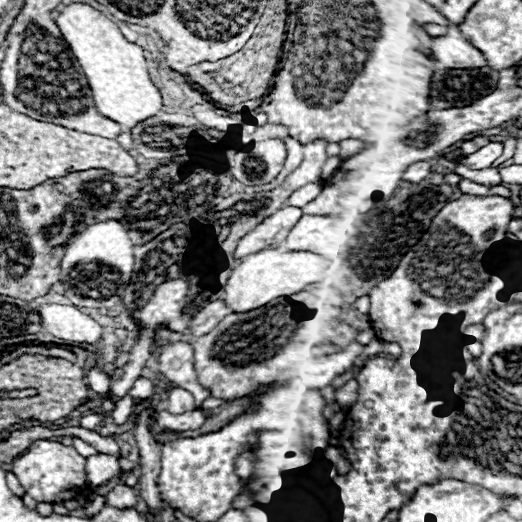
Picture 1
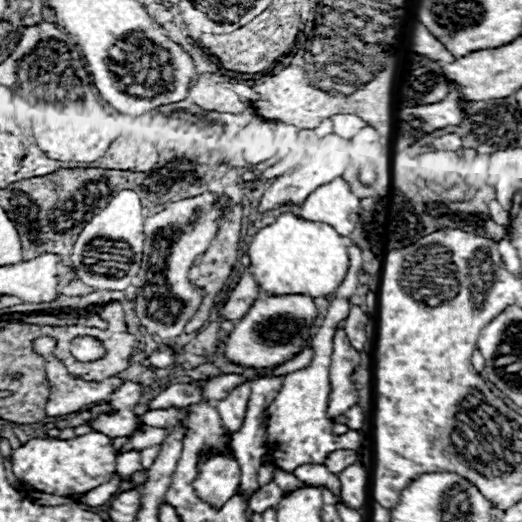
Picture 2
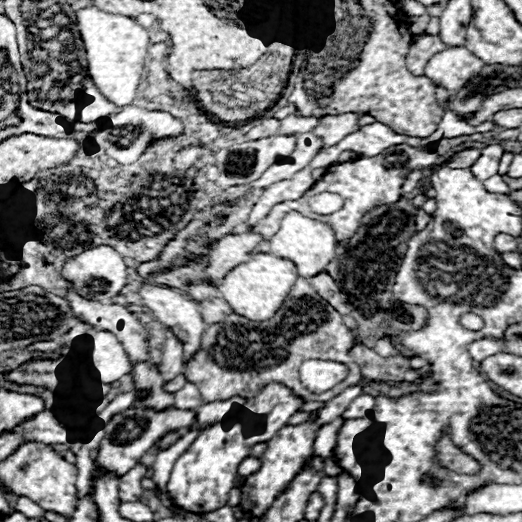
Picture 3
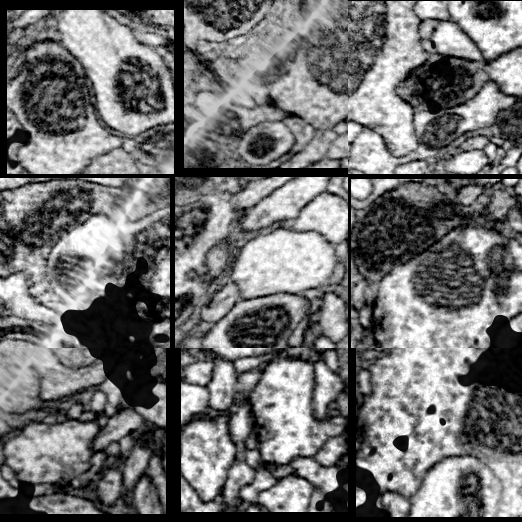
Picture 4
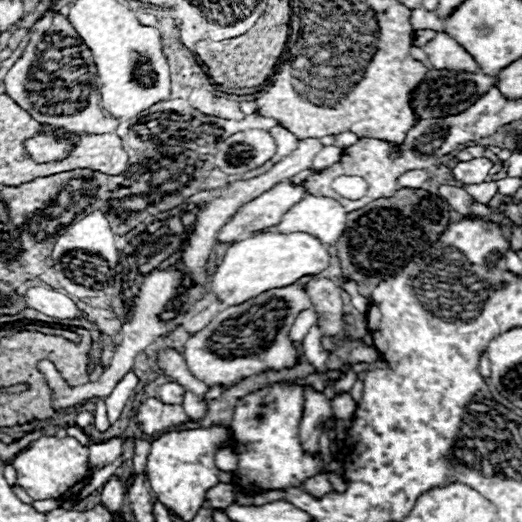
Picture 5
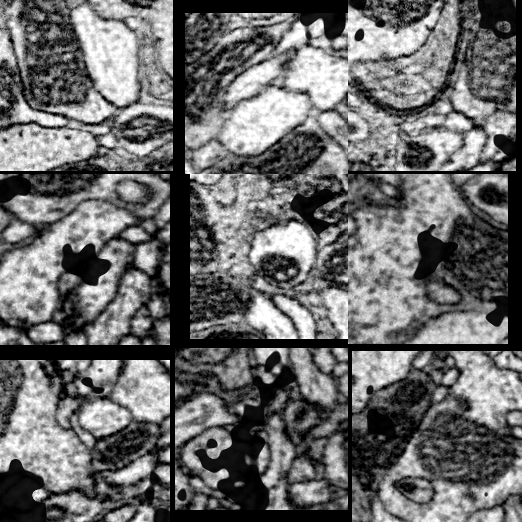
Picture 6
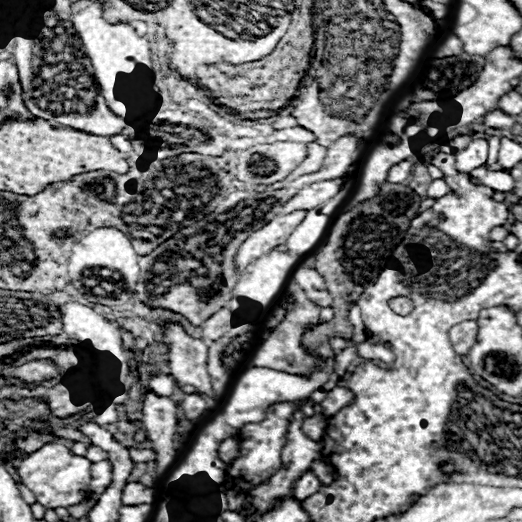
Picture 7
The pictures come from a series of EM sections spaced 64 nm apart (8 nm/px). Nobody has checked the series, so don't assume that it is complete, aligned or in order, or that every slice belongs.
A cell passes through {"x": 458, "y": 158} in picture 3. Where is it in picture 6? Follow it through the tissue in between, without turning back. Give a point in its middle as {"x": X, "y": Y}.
{"x": 121, "y": 516}

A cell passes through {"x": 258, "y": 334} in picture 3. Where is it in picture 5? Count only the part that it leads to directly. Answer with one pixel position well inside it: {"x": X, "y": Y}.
{"x": 241, "y": 340}

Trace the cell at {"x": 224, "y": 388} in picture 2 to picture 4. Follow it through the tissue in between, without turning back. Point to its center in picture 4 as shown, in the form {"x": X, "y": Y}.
{"x": 202, "y": 372}

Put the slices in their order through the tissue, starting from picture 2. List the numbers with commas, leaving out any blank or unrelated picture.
2, 4, 5, 1, 7, 6, 3

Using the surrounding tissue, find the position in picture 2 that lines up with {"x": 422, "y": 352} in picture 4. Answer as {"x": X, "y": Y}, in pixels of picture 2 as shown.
{"x": 402, "y": 363}

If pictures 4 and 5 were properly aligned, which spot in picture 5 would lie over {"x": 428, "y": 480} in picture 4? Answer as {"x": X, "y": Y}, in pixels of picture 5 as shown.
{"x": 420, "y": 500}

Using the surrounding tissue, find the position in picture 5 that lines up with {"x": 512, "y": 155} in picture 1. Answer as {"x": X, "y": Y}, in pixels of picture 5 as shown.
{"x": 509, "y": 168}

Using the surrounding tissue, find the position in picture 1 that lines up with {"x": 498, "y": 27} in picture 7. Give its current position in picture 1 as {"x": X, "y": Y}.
{"x": 521, "y": 41}

